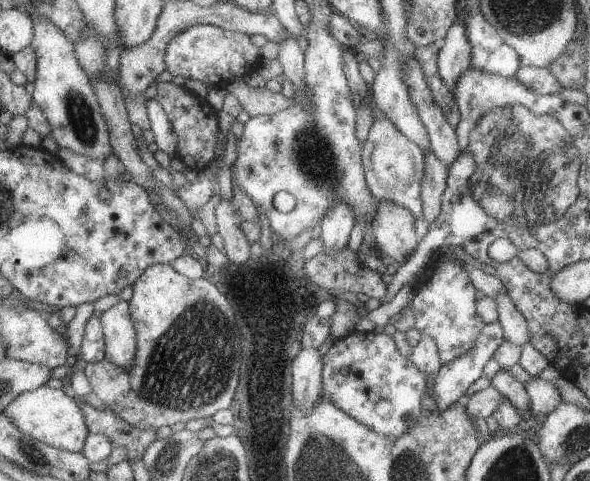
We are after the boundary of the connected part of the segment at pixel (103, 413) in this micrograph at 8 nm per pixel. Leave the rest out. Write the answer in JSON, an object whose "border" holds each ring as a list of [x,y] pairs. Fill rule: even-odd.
{"border":[[[76,395],[75,400],[79,400],[79,406],[85,414],[90,432],[103,433],[107,438],[111,438],[116,446],[126,450],[129,460],[144,458],[147,448],[157,441],[155,428],[147,428],[147,430],[135,428],[111,409],[89,403],[85,396]]]}

